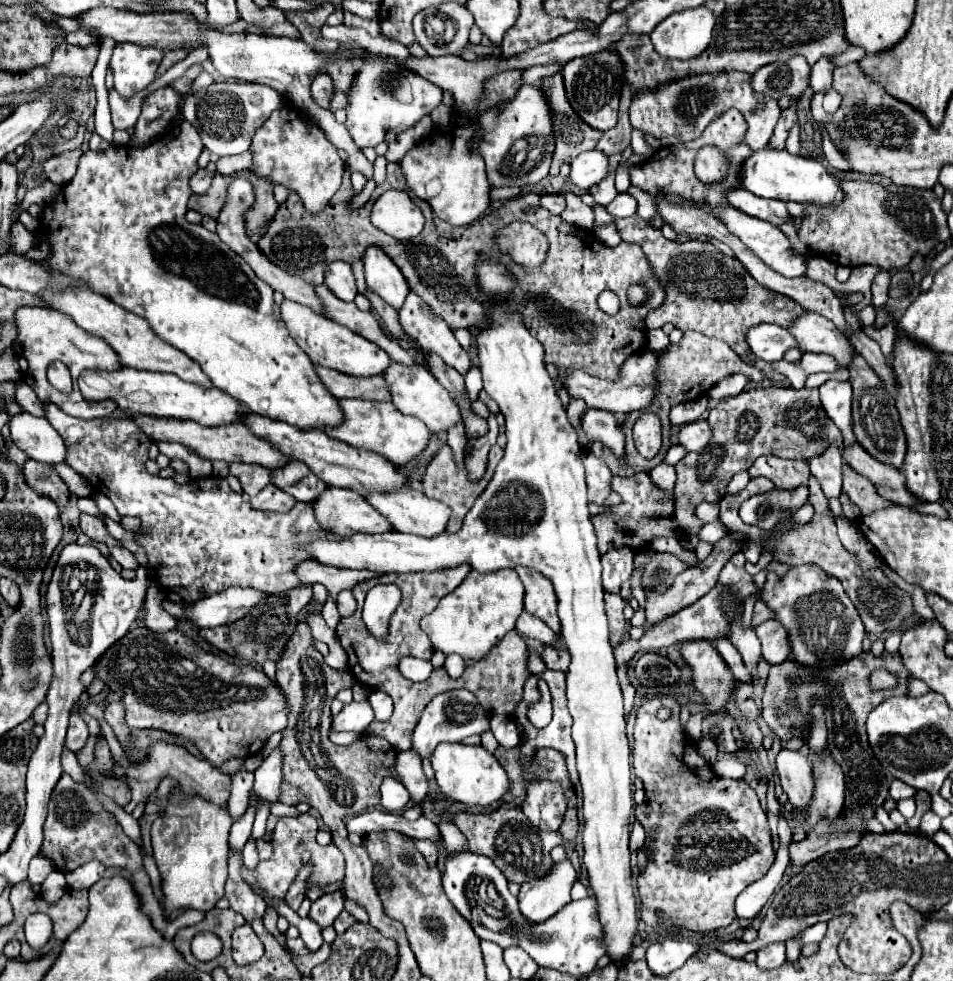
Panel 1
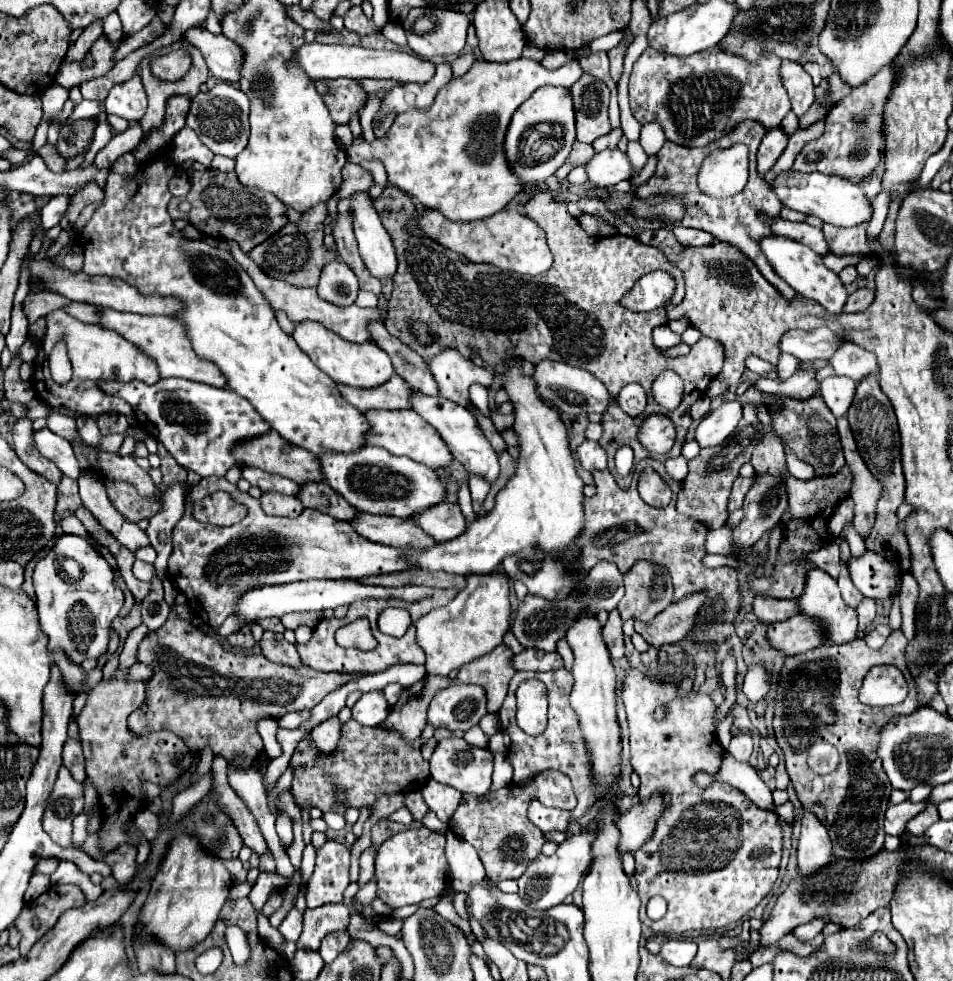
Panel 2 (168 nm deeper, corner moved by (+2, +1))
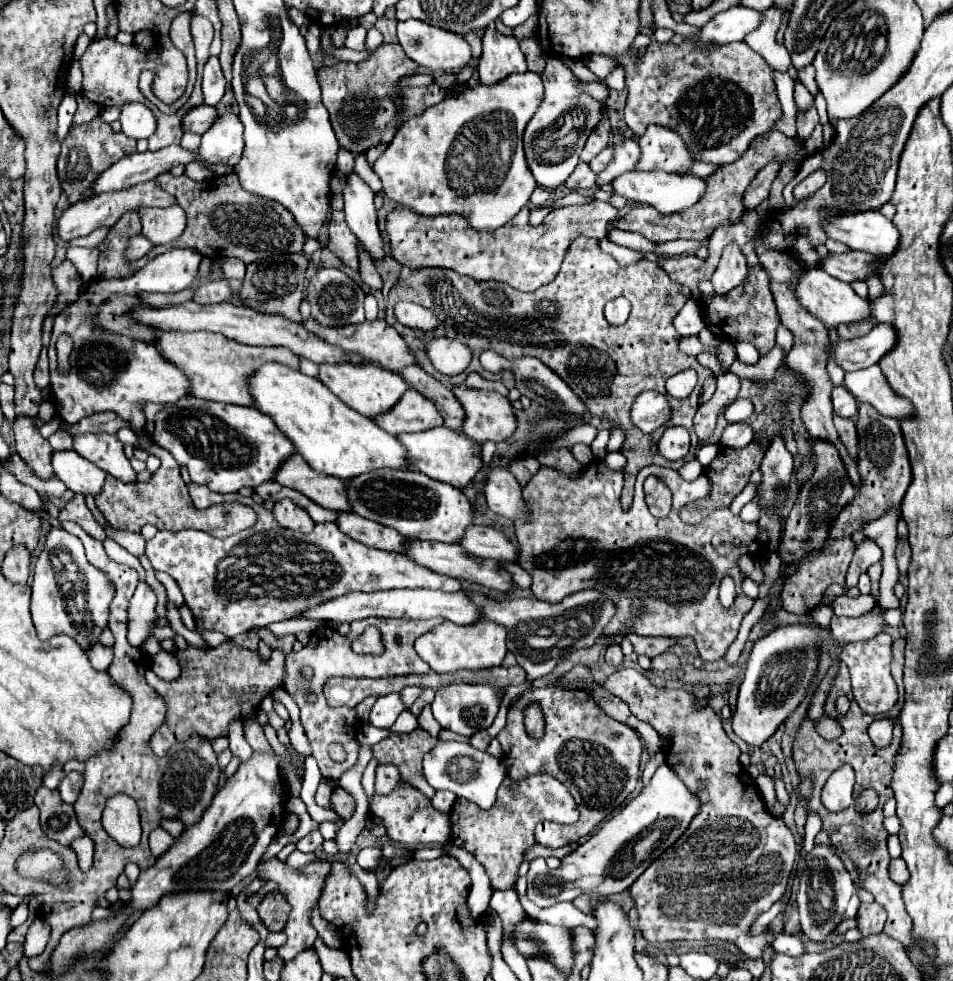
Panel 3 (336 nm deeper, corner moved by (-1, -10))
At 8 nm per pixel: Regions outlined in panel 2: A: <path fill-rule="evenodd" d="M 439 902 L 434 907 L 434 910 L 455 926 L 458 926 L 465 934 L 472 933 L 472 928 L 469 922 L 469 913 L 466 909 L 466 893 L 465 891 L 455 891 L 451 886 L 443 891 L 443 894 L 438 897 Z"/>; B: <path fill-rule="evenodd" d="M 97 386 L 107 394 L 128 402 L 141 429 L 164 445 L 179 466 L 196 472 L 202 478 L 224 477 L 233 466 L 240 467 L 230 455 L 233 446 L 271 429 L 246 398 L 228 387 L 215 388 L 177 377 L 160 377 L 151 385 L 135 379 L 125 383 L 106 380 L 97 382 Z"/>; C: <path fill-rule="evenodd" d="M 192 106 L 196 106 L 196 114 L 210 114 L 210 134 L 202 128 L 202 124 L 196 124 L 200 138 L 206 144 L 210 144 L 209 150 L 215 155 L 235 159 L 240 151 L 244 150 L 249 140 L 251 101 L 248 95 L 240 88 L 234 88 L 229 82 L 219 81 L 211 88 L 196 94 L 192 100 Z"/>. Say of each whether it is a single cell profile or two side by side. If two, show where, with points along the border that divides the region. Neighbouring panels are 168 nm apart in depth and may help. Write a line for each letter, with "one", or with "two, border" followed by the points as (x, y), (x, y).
A: two, border (455, 891), (451, 897), (452, 906), (461, 918), (468, 921)
B: one
C: one

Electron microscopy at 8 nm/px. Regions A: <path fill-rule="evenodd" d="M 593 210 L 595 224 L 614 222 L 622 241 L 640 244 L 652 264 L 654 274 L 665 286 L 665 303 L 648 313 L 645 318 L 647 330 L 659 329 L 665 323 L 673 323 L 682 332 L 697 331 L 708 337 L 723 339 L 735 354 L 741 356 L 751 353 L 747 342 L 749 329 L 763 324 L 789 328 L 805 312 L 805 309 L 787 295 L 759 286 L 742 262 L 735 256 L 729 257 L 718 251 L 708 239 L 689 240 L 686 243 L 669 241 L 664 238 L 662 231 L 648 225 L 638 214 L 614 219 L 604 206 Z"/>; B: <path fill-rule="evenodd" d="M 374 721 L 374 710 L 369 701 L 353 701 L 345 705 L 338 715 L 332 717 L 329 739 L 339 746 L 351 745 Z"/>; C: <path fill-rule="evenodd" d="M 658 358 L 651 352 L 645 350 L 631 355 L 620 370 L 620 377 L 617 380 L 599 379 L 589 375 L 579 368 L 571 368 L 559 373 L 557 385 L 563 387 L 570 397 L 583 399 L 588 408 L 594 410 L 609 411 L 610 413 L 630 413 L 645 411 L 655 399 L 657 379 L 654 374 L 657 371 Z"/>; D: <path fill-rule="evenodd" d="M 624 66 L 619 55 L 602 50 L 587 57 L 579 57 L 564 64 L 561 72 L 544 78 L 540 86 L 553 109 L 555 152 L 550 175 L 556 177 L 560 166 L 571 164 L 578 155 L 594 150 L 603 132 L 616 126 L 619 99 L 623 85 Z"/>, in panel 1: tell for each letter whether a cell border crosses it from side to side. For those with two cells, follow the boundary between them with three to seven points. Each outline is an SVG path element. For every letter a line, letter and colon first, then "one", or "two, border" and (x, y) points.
A: one
B: two, border (331, 725), (334, 730), (352, 731), (358, 734)
C: one
D: two, border (561, 72), (566, 98), (574, 113), (587, 125), (603, 131)

